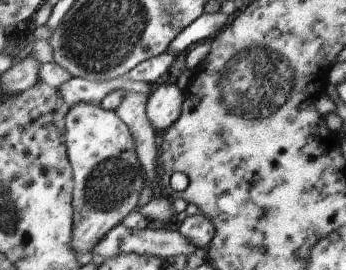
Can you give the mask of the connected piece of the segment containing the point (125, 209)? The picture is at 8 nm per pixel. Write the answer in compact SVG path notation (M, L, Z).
M77 103L65 113L63 137L72 169L72 227L70 249L76 254L91 251L110 228L134 210L144 187L144 175L136 159L134 140L124 122L98 103Z

